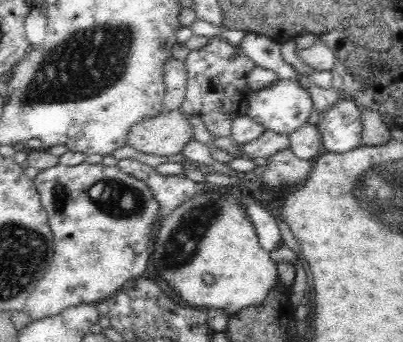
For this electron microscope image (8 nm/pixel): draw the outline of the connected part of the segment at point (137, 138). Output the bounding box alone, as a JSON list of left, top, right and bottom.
[126,112,190,158]

